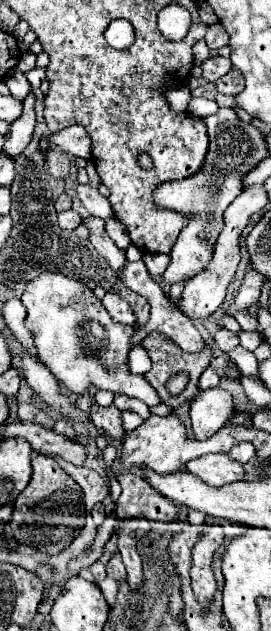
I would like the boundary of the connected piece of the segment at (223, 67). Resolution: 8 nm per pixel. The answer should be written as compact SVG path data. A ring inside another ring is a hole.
M216 56L216 58L204 60L200 68L202 68L202 76L204 76L208 82L216 82L220 76L224 76L224 74L230 72L232 62L230 62L230 58Z

